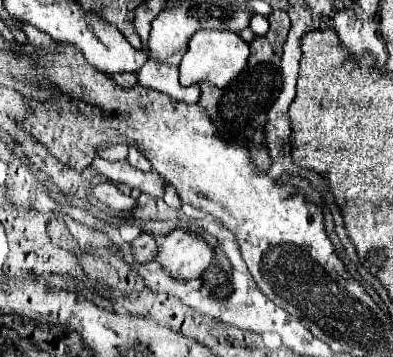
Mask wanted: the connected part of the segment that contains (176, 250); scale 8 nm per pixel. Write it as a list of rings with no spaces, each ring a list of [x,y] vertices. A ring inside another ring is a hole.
[[[188,228],[172,230],[160,244],[156,260],[174,278],[198,278],[214,260],[214,246]]]

